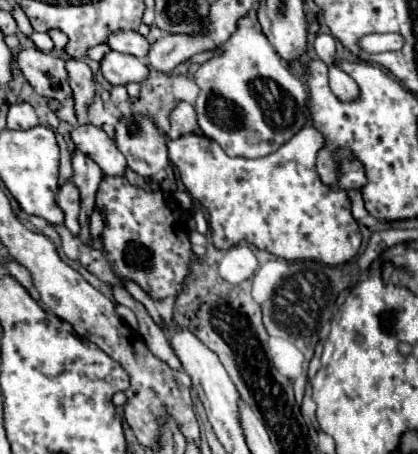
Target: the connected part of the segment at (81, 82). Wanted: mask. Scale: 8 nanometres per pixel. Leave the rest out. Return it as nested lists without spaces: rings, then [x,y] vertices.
[[[68,60],[66,70],[70,74],[74,110],[76,110],[76,114],[86,112],[94,100],[94,94],[96,94],[96,82],[92,80],[92,70],[82,60]]]

